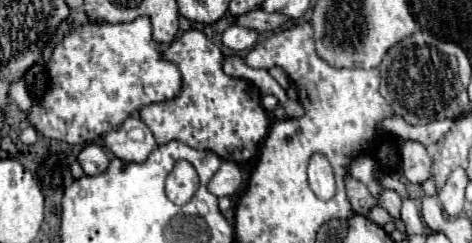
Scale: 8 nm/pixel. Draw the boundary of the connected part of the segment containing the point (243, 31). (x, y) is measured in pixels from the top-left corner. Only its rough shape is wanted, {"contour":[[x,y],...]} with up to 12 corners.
{"contour":[[232,25],[222,41],[232,51],[252,49],[258,31]]}

